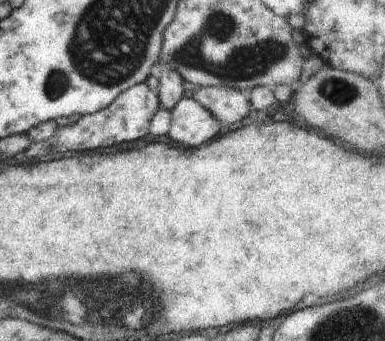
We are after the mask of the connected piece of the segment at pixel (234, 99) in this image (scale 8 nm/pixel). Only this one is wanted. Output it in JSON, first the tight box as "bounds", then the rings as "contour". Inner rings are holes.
{"bounds":[189,87,250,127],"contour":[[[198,87],[189,94],[218,119],[222,126],[228,127],[242,121],[250,113],[250,98],[247,92],[228,87]]]}

